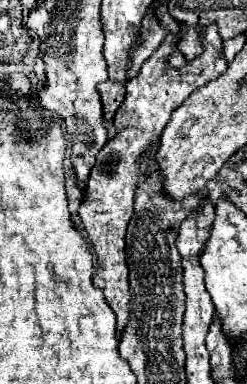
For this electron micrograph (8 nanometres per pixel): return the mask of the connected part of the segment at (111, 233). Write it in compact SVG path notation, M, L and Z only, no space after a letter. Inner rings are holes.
M181 25L179 33L169 33L163 43L159 45L157 53L145 61L139 75L131 81L127 81L127 95L117 109L113 117L113 125L117 129L117 135L105 143L105 147L97 153L97 163L91 171L91 177L87 181L87 193L83 197L83 203L79 207L79 217L83 223L83 229L87 233L87 239L93 245L93 251L97 255L97 271L93 275L93 285L101 287L105 293L105 299L109 307L117 315L117 337L121 339L123 329L129 323L129 269L125 263L125 229L133 215L133 195L137 189L137 183L141 179L141 173L137 169L137 157L149 149L153 141L161 135L163 127L167 125L171 113L185 101L193 89L205 85L207 81L219 77L227 69L227 61L223 57L223 39L217 31L217 25L201 25L199 27L199 39L203 45L203 53L195 57L193 61L185 59L185 65L175 69L171 65L171 53L179 51L177 45L185 37L187 27Z

